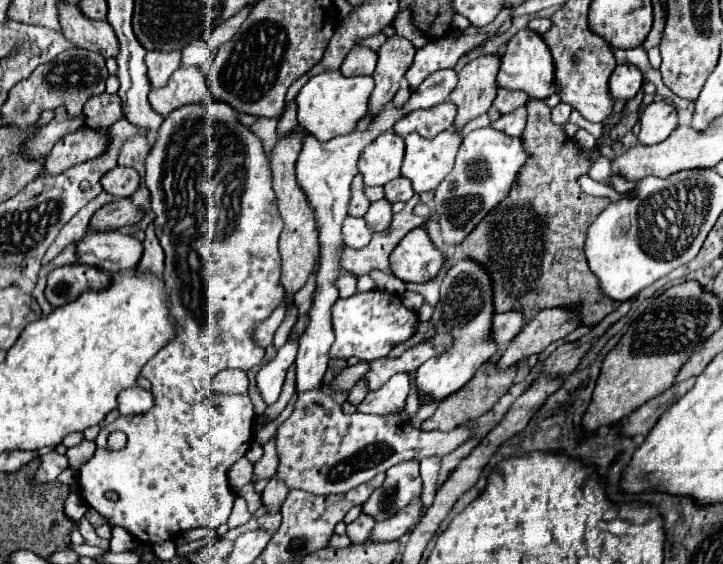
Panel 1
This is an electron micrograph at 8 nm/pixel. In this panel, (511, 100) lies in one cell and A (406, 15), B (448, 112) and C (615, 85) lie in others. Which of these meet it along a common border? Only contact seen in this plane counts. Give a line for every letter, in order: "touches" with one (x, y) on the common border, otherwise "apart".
A: apart
B: apart
C: apart

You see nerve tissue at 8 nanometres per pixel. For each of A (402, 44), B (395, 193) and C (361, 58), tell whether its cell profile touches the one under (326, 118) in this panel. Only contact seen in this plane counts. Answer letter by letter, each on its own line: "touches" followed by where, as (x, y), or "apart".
A: touches (370, 95)
B: apart
C: touches (354, 75)

